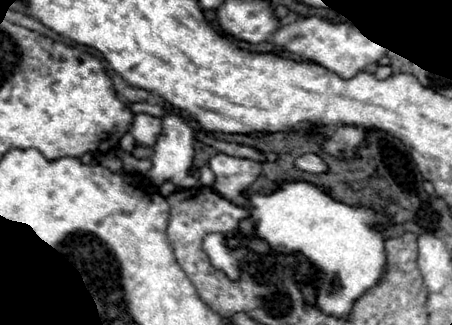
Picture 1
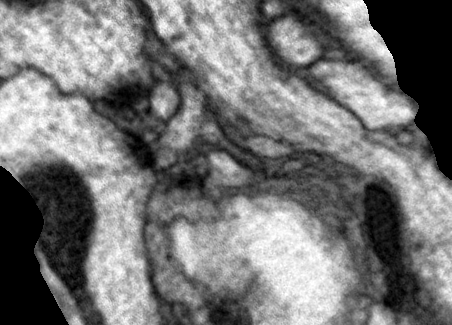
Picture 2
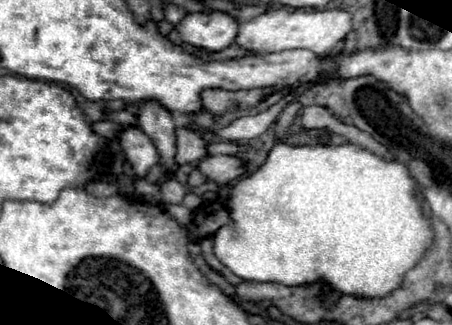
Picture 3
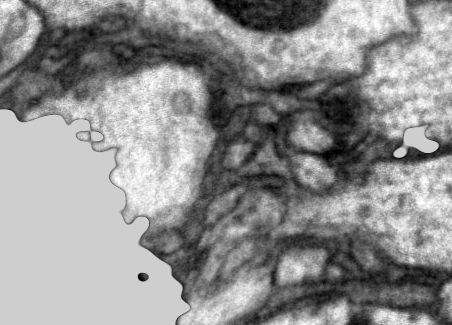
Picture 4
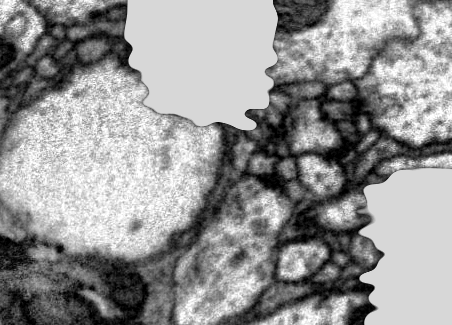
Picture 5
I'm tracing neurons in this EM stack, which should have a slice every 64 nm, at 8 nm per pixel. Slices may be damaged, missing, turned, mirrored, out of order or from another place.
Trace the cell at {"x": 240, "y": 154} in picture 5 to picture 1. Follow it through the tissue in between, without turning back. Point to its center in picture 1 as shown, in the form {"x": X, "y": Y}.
{"x": 234, "y": 175}

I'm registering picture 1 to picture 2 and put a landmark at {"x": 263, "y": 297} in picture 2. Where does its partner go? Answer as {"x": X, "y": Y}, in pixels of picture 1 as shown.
{"x": 311, "y": 273}

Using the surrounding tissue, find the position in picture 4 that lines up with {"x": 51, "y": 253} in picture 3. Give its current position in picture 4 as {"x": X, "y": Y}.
{"x": 344, "y": 5}

